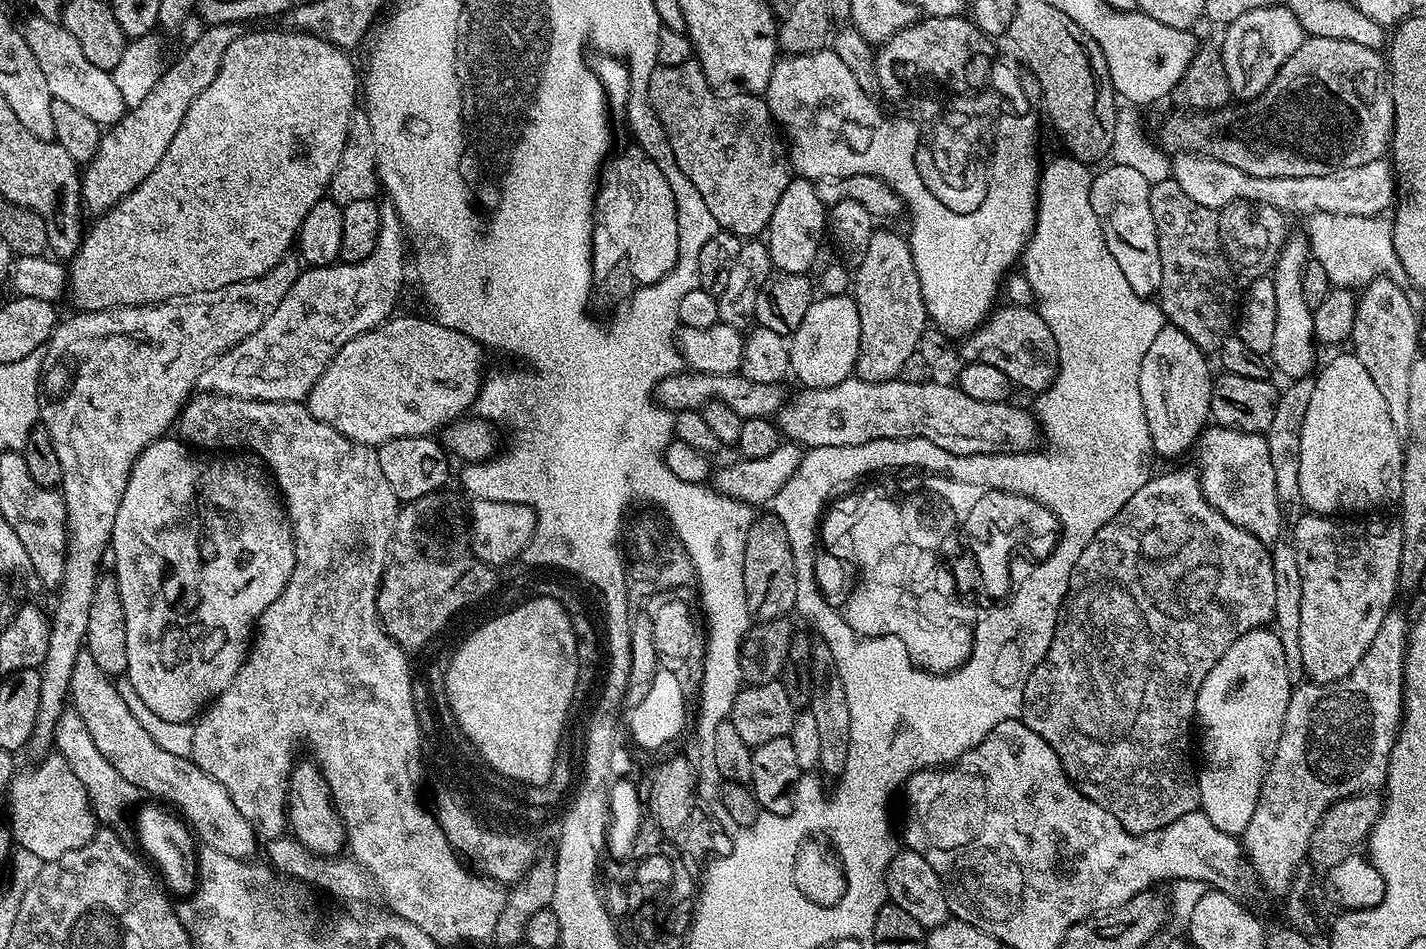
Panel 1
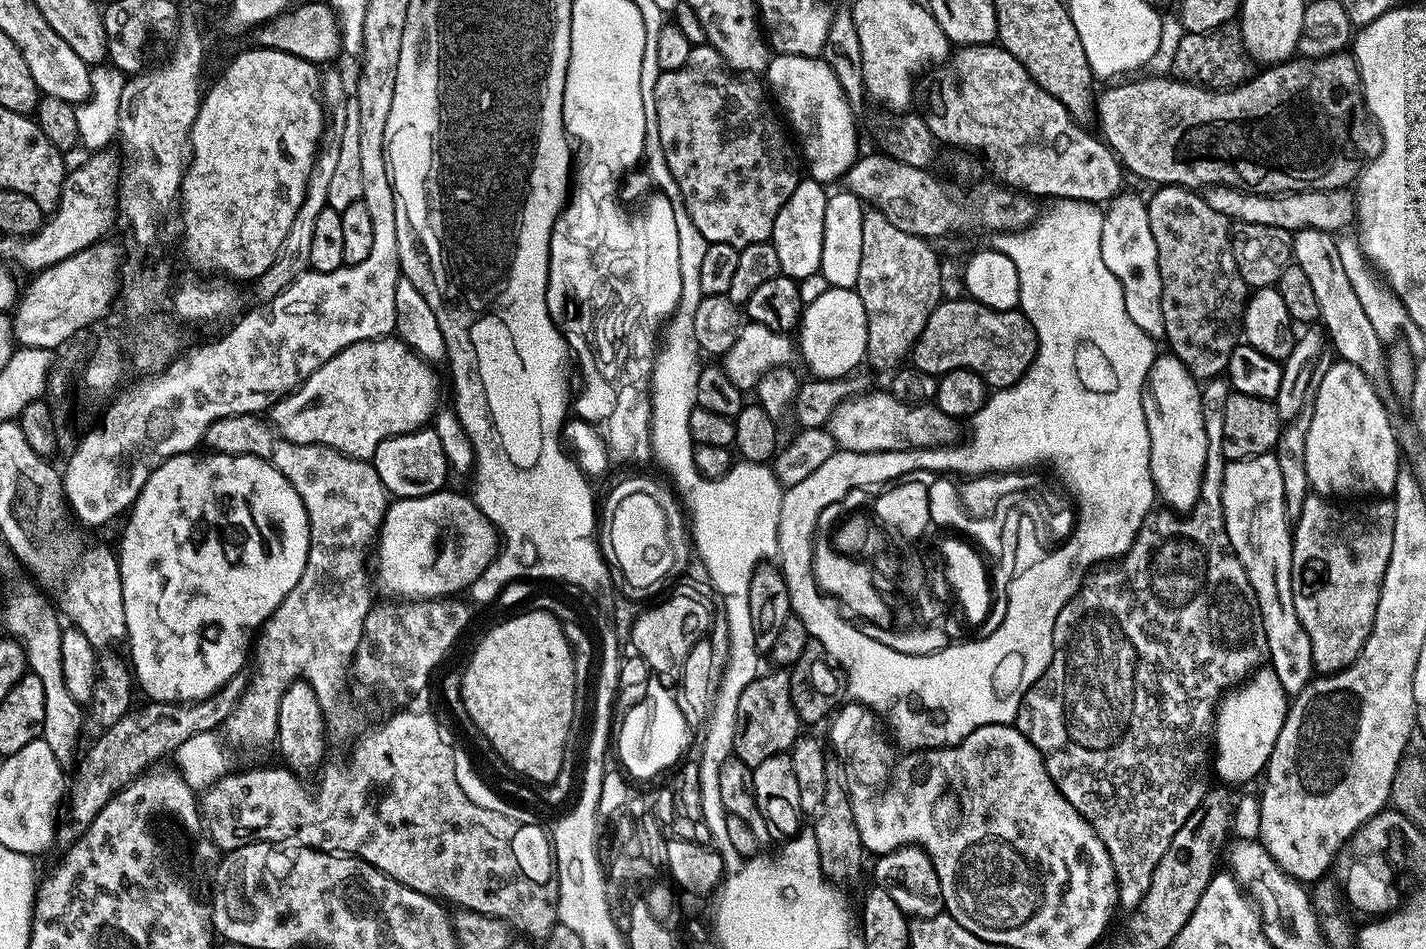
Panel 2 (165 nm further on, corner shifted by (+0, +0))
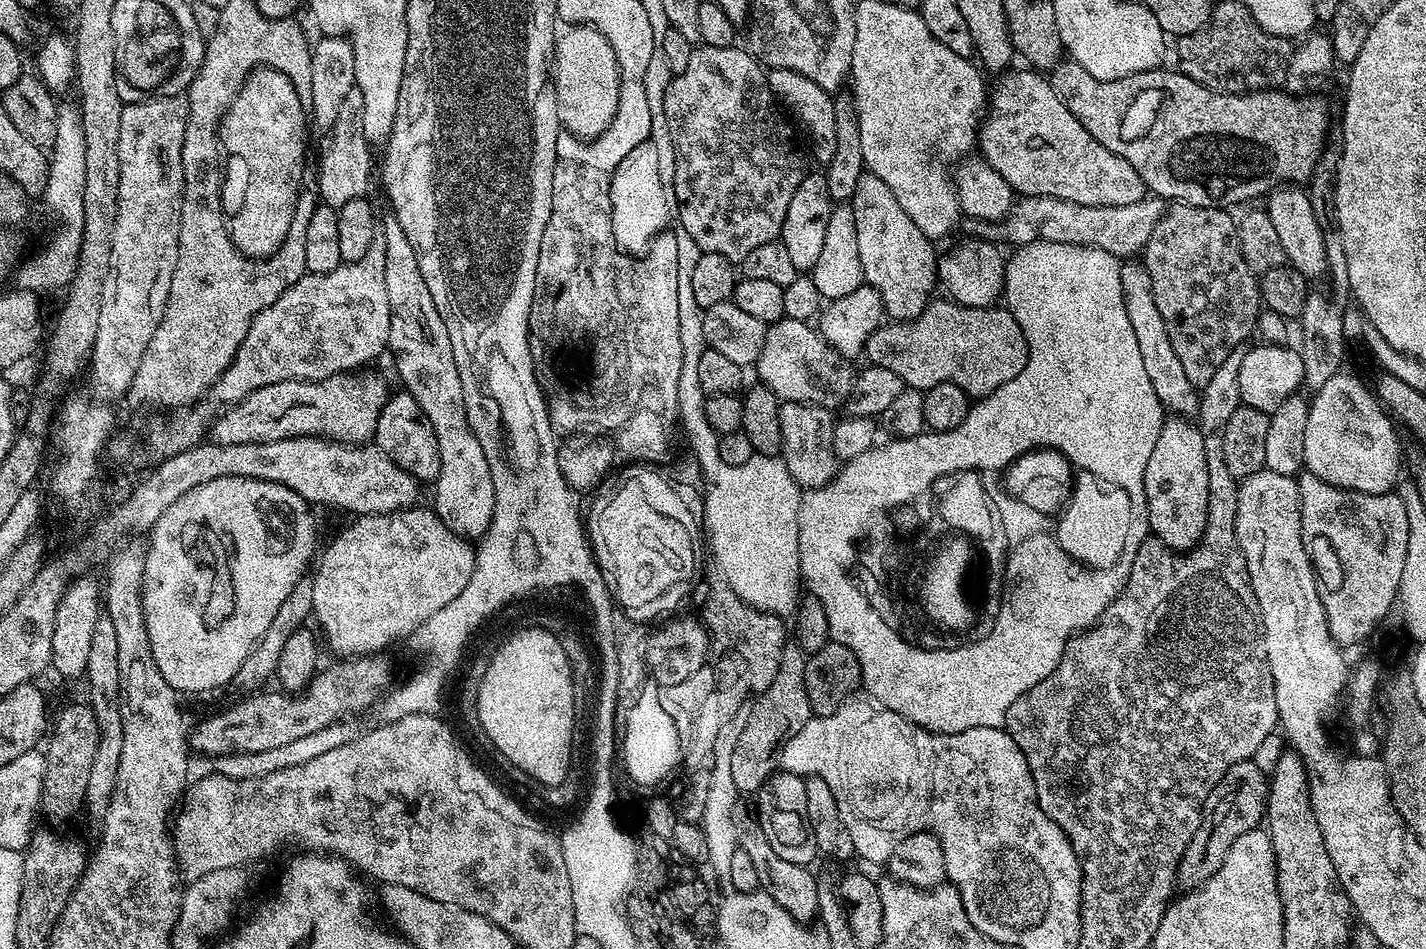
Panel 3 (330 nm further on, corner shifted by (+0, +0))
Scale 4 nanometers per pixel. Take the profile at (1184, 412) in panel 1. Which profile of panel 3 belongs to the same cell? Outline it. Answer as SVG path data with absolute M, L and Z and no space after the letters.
M1183 416L1165 419L1146 465L1144 493L1148 499L1149 529L1166 547L1187 550L1202 538L1208 521L1207 475L1204 436L1199 427Z

